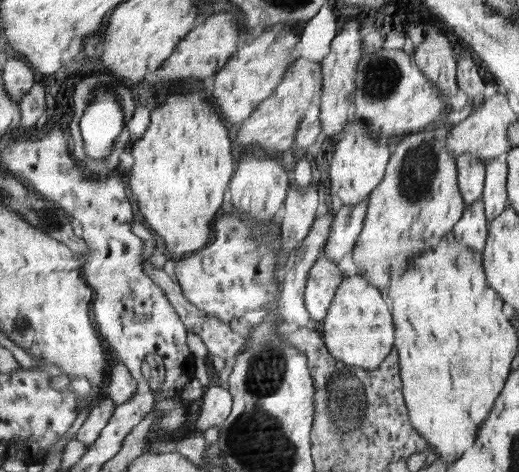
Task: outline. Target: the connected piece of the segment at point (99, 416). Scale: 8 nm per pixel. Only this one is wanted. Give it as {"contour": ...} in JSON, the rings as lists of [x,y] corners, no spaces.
{"contour":[[[108,396],[93,408],[81,428],[76,432],[77,440],[89,447],[96,442],[116,411],[116,404]]]}

